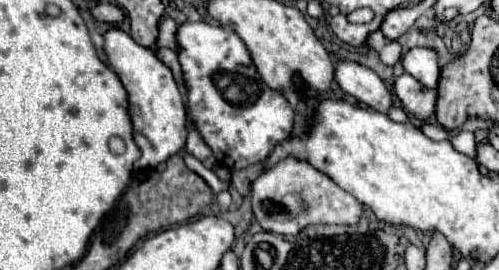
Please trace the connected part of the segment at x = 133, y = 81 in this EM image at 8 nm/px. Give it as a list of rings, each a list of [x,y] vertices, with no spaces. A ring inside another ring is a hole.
[[[117,27],[105,33],[105,53],[109,57],[109,67],[117,73],[129,97],[129,117],[135,135],[133,141],[141,151],[135,169],[155,169],[171,155],[177,155],[181,149],[185,149],[187,111],[181,91],[173,79],[171,69],[163,65],[151,49],[137,45],[131,35]]]

